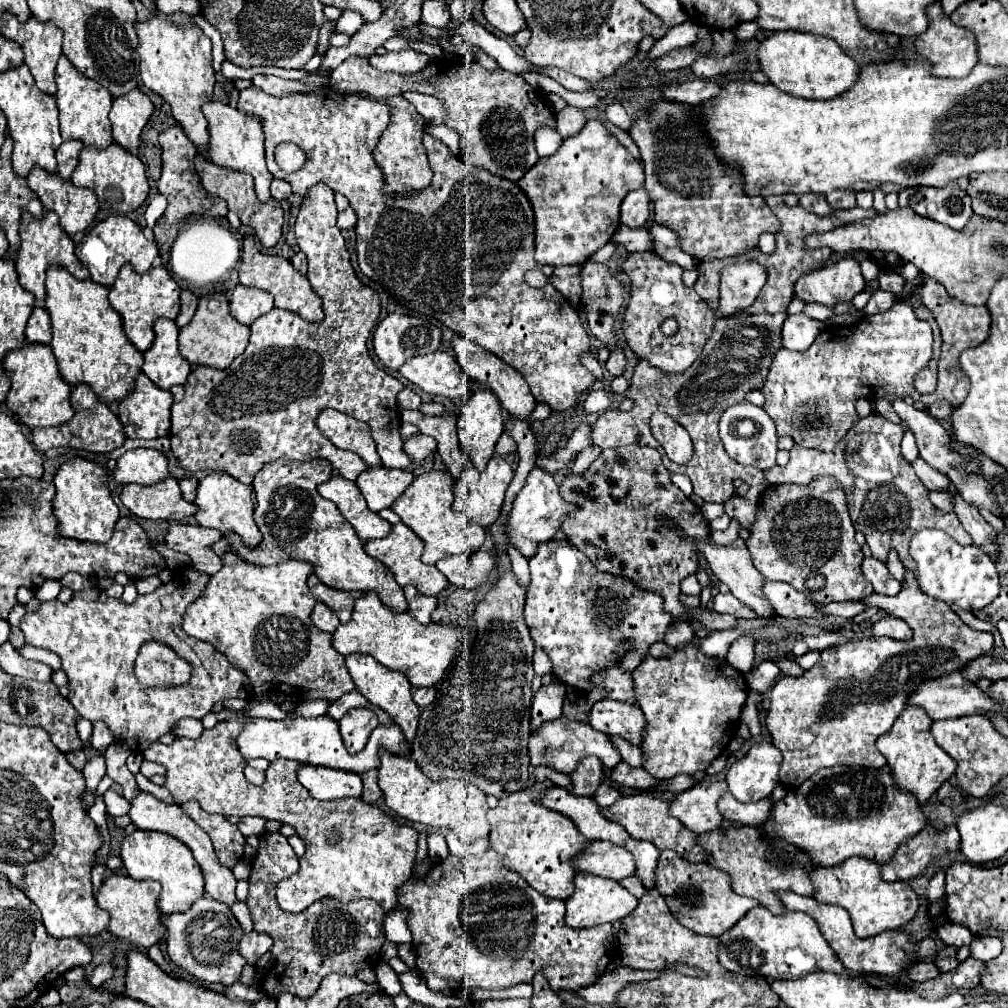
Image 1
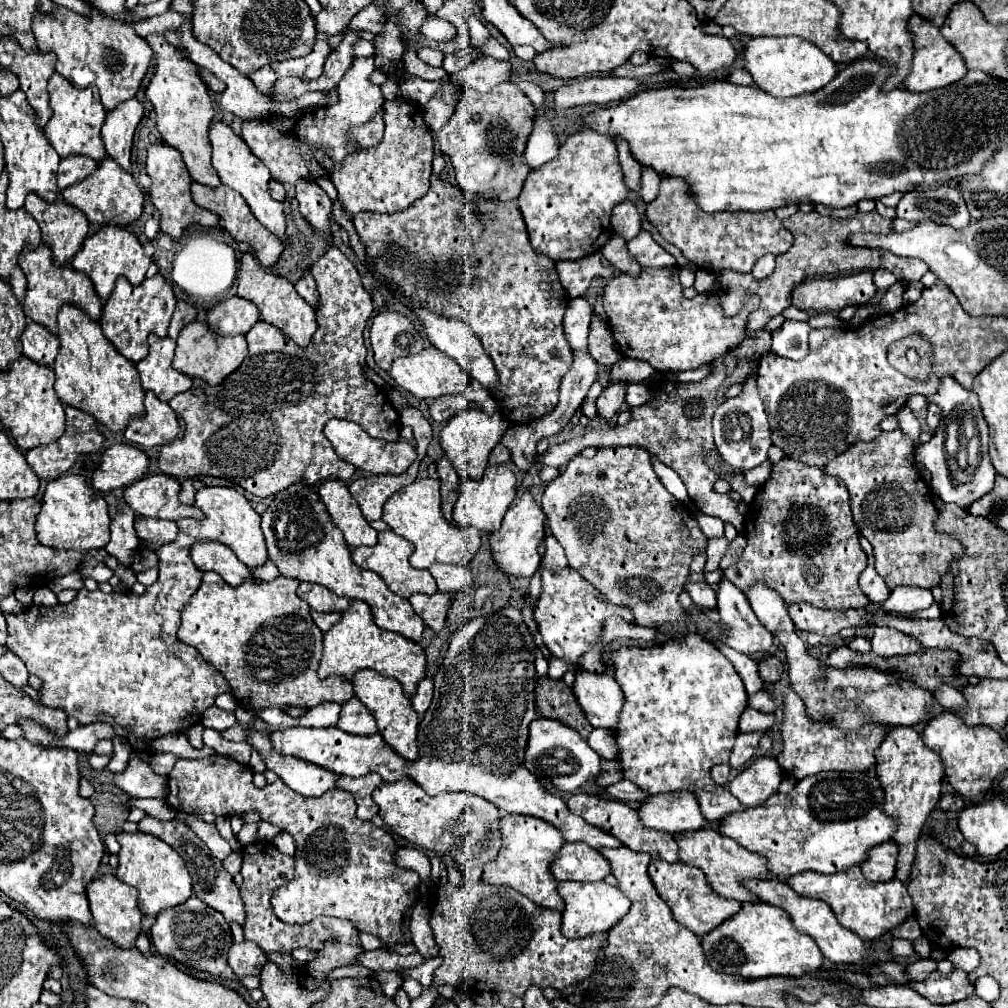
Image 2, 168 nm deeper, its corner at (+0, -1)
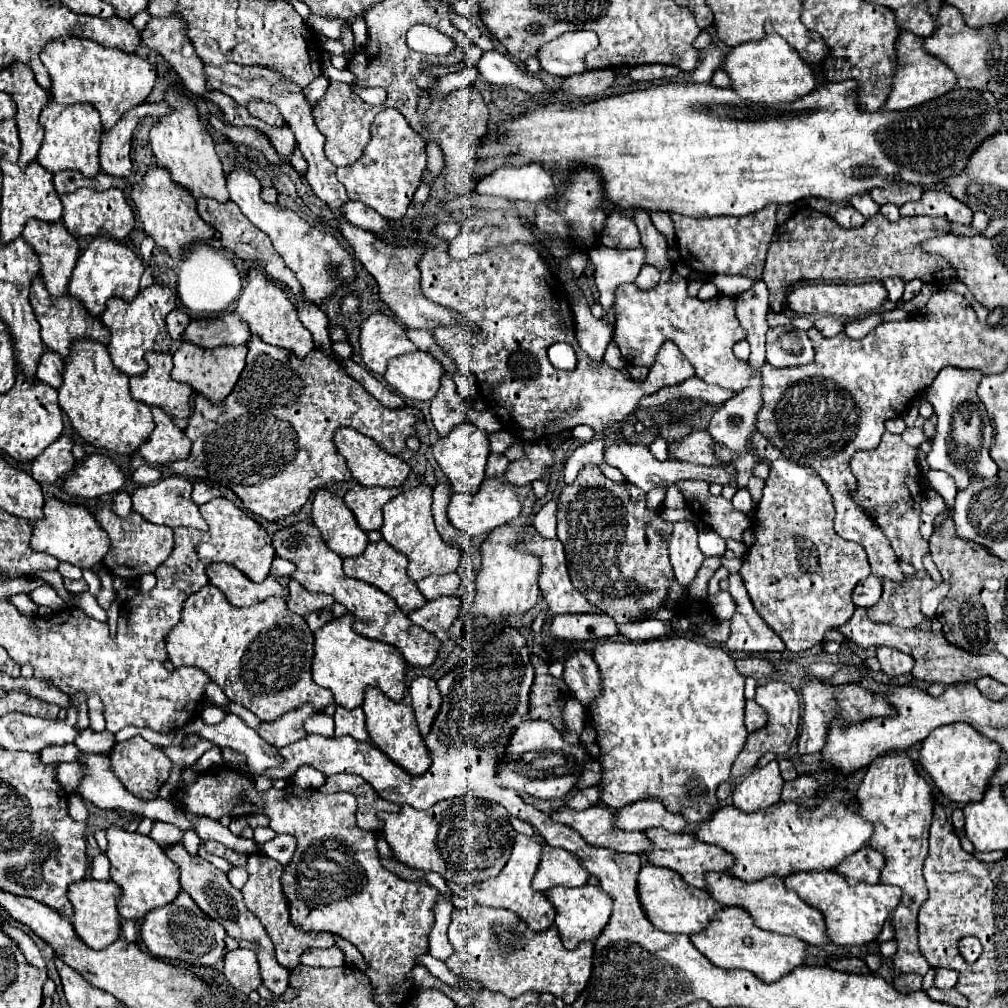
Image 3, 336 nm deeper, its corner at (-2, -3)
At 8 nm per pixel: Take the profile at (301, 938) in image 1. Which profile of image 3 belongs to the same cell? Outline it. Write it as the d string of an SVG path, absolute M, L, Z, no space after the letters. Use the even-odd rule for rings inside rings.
M252 853L248 855L246 861L246 871L248 871L248 881L242 887L242 895L246 901L246 907L260 919L260 923L264 925L266 933L270 935L272 943L274 943L274 951L276 951L276 959L282 967L286 969L294 969L300 963L300 955L302 951L308 949L326 949L326 947L334 947L336 945L336 937L328 931L322 933L298 933L286 917L286 895L282 891L282 873L284 873L284 865L280 865L278 861L266 857L264 853ZM254 893L254 903L250 901L250 895Z

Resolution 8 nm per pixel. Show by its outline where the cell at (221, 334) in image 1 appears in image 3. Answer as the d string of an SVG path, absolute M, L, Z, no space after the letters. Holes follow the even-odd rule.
M182 341L174 353L174 369L172 379L180 383L188 383L194 391L208 397L212 403L220 403L236 385L246 359L246 345L222 345L216 349L204 349L190 341Z

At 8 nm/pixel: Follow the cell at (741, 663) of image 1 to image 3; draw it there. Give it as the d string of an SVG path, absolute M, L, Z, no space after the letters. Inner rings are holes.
M740 573L728 577L728 593L734 597L736 613L730 619L730 637L724 643L730 651L746 653L782 652L784 641L774 633L774 629L756 613L746 589L742 585Z

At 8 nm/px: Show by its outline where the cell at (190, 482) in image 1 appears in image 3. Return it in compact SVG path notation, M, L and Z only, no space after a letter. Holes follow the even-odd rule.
M194 483L194 491L192 491L192 499L196 505L204 505L206 501L220 497L220 491L216 487L210 487L206 483Z

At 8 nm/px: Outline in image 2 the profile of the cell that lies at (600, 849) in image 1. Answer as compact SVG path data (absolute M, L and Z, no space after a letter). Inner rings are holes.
M564 843L550 871L556 881L602 881L610 875L610 865L586 843Z

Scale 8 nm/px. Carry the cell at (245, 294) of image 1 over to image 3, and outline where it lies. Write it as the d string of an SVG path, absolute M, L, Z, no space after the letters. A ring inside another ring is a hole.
M232 311L218 319L194 319L182 339L206 349L214 349L218 345L238 345L250 339L250 327L236 311Z

